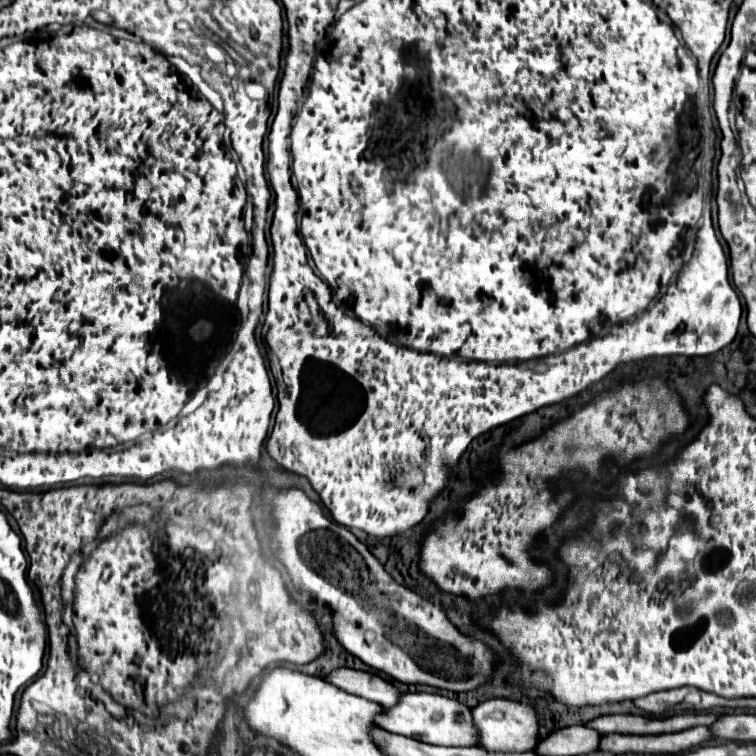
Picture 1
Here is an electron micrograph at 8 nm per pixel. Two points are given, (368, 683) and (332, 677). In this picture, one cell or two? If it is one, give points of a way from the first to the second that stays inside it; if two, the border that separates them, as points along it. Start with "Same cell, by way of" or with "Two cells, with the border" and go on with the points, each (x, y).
Same cell, by way of (350, 681)

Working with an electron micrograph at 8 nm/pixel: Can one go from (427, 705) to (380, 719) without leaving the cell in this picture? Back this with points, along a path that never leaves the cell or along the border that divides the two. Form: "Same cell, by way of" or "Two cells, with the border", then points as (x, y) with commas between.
Same cell, by way of (429, 710), (420, 717)

